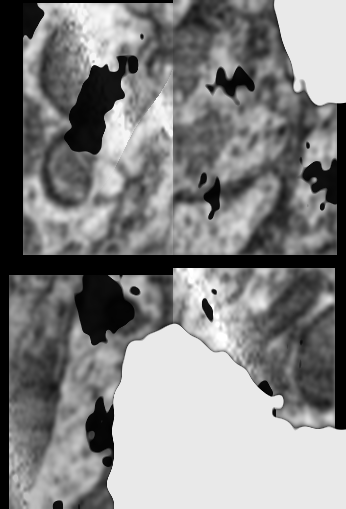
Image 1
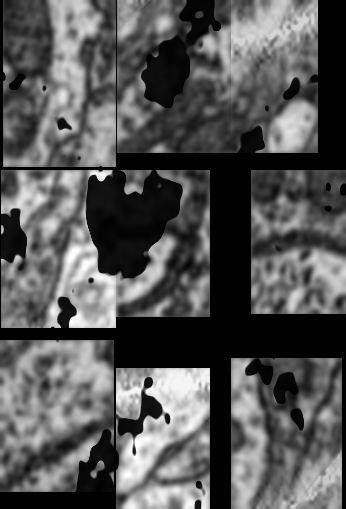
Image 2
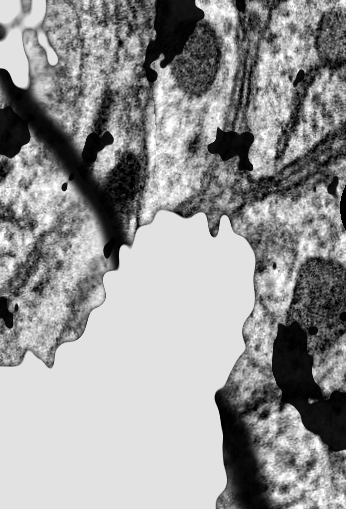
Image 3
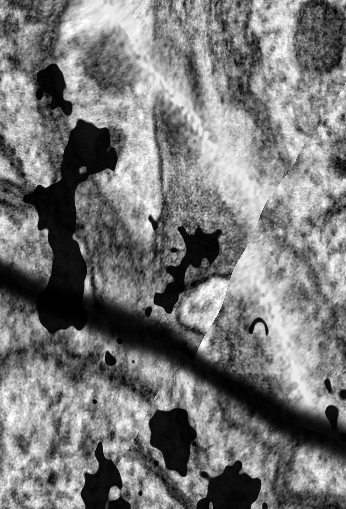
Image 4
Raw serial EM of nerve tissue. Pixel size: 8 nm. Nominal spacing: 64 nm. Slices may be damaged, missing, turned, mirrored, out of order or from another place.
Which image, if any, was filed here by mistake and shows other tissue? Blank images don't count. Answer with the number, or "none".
none

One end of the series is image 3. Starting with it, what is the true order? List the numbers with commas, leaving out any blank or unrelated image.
3, 4, 2, 1

